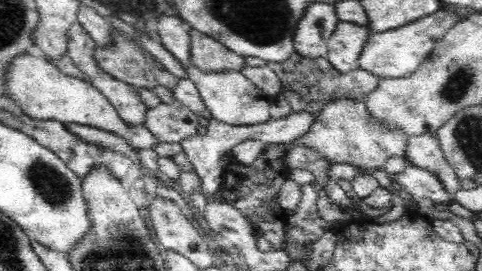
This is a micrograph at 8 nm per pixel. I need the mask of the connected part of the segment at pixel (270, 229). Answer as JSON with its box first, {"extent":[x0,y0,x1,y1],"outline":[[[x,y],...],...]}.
{"extent":[221,143,289,253],"outline":[[[268,143],[264,152],[260,153],[246,168],[243,163],[232,158],[225,166],[224,182],[221,188],[226,204],[246,217],[252,224],[256,236],[268,240],[275,253],[284,249],[287,235],[285,225],[288,216],[283,212],[279,201],[281,187],[288,176],[289,167],[285,164],[287,151],[284,144]]]}

